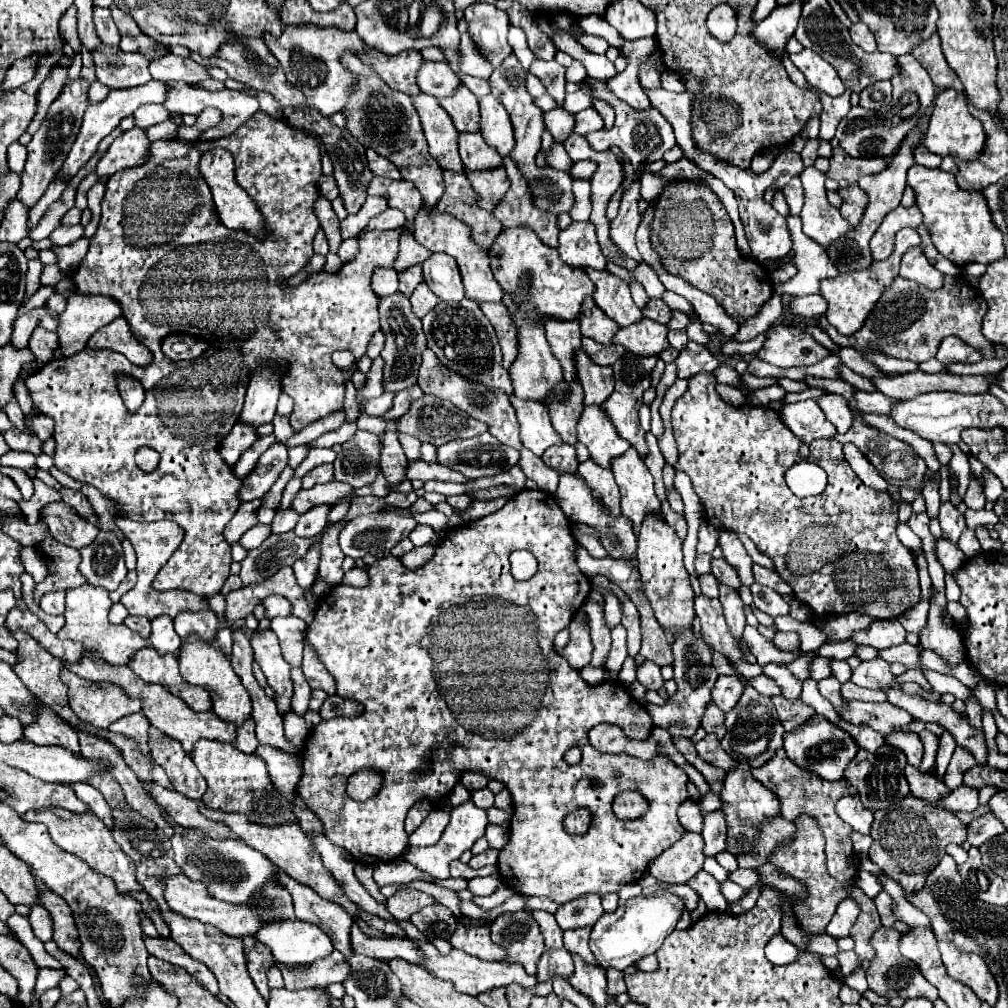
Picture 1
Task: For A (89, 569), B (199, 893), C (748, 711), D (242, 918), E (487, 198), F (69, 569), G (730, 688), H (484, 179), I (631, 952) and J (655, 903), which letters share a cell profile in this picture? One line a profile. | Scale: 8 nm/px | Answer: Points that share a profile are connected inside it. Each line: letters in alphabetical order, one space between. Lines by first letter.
A
B D
C
E H
F
G
I J

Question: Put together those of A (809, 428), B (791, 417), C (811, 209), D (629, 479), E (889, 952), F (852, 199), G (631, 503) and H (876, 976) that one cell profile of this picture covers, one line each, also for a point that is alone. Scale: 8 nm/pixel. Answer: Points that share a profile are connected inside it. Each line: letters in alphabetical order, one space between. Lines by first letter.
A B
C
D G
E H
F

